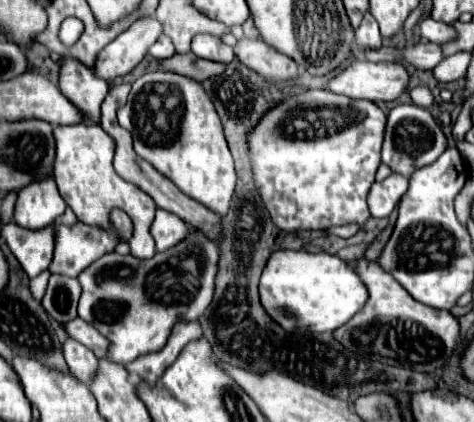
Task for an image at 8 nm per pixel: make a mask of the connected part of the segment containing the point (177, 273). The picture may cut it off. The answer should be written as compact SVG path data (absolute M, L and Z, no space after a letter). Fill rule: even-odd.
M190 231L188 241L168 249L168 253L156 253L152 259L108 253L84 269L78 277L82 285L78 317L92 323L108 339L110 347L104 359L128 365L140 355L158 353L178 319L198 319L212 301L218 259L216 245Z

